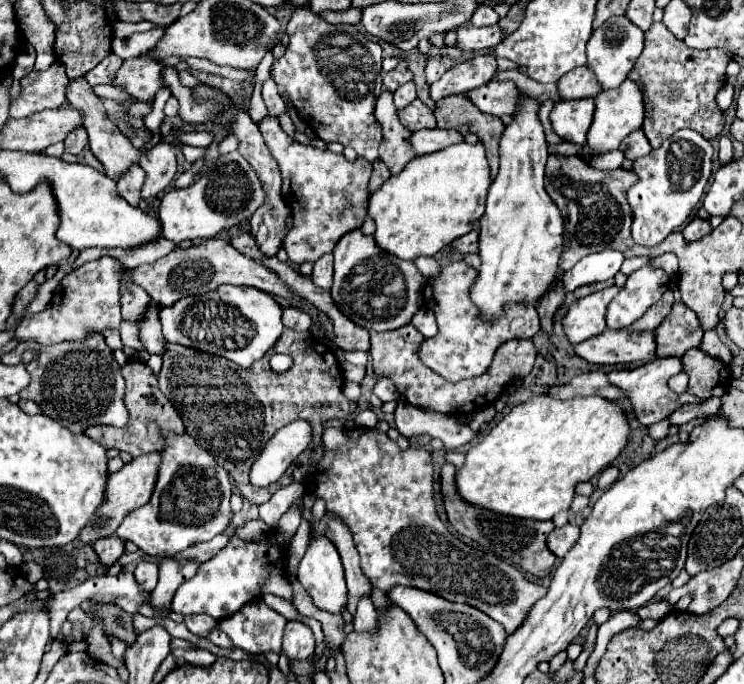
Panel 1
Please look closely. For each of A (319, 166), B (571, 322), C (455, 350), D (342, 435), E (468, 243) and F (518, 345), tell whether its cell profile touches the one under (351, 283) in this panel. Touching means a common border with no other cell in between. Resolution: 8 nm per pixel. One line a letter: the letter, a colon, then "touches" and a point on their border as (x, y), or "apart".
A: touches (343, 236)
B: apart
C: touches (424, 292)
D: apart
E: apart
F: touches (389, 330)

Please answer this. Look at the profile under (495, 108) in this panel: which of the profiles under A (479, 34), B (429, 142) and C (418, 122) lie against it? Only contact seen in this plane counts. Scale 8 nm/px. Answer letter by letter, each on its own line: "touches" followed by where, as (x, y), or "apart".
A: apart
B: apart
C: apart

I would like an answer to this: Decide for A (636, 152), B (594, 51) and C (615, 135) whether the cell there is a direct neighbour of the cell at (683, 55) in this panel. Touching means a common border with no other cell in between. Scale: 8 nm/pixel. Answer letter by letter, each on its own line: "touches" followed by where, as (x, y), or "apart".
A: touches (647, 138)
B: touches (639, 55)
C: touches (642, 99)

